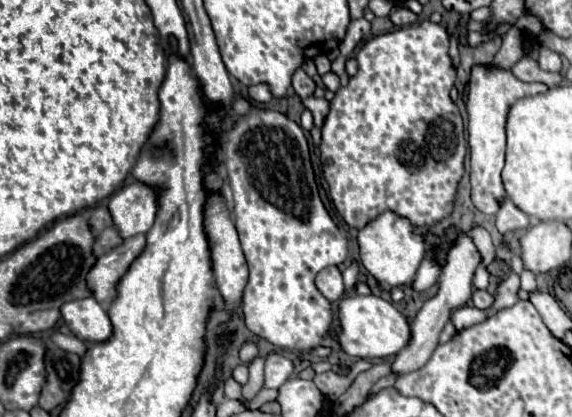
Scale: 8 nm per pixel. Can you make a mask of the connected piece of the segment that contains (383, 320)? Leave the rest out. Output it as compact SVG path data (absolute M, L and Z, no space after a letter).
M345 293L337 305L339 335L335 335L341 351L361 359L387 359L395 357L405 343L409 343L409 325L403 315L385 299L377 295Z

